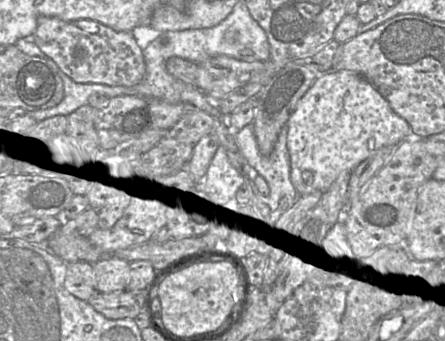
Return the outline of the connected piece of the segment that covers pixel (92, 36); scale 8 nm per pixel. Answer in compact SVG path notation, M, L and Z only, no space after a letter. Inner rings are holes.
M42 17L32 39L77 84L131 87L146 75L143 50L132 30L117 30L91 19Z

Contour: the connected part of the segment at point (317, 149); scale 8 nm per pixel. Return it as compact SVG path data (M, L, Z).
M331 70L319 75L298 102L286 126L302 194L326 192L341 174L351 173L379 149L413 137L410 124L393 111L375 86L350 70Z

